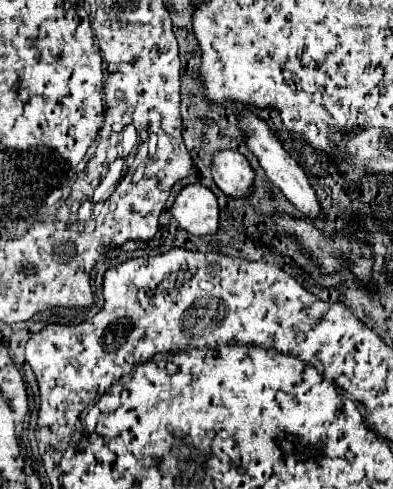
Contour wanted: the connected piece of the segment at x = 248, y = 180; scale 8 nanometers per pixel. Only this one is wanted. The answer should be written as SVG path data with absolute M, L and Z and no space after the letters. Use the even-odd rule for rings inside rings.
M221 150L211 164L215 184L231 198L247 198L253 192L255 172L245 156L235 150Z

